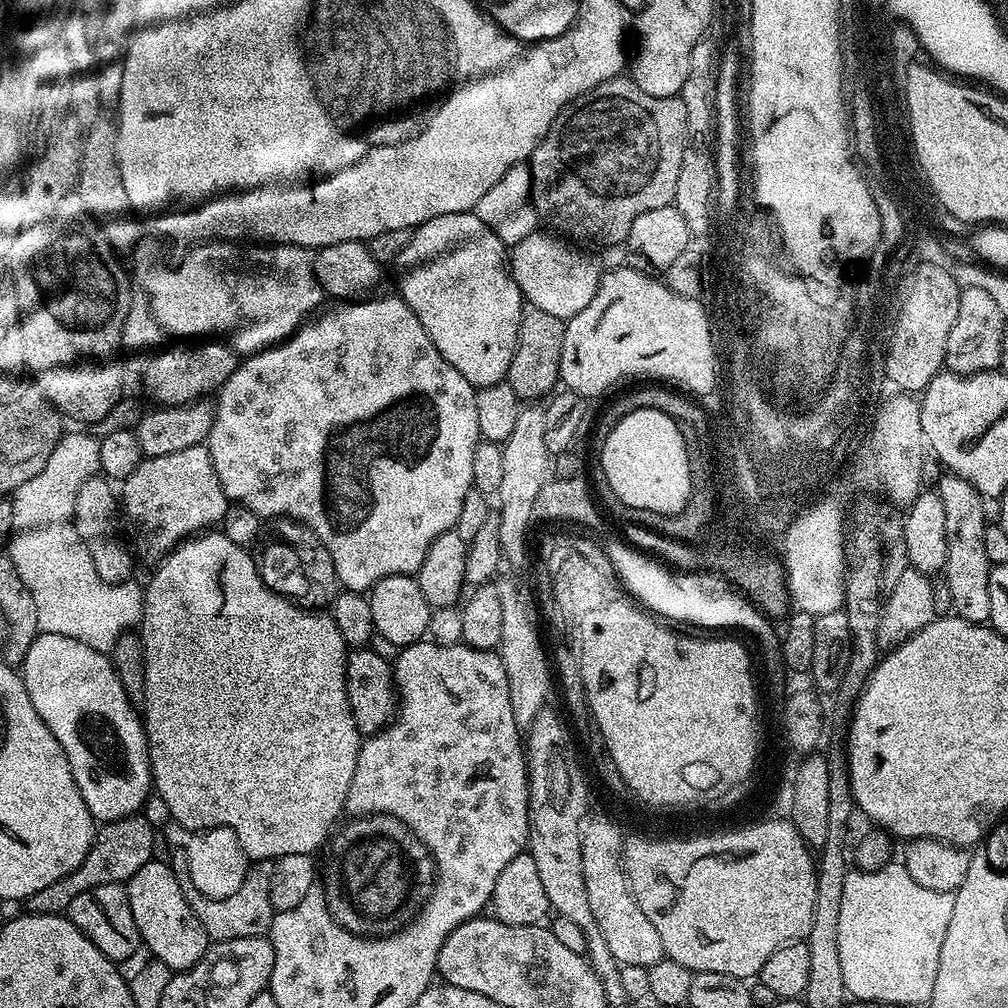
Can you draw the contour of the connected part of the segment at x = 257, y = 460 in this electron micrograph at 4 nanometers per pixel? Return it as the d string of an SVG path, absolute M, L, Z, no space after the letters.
M399 298L380 299L344 302L336 306L340 308L321 311L311 322L297 328L284 343L249 355L245 359L248 361L245 364L243 361L236 368L215 397L212 430L206 441L218 480L222 482L222 490L232 504L246 506L261 518L272 516L296 520L314 530L322 546L330 550L330 558L334 558L334 570L341 585L347 591L361 594L367 593L387 576L406 576L419 572L435 540L444 532L455 529L462 514L464 499L473 491L474 450L482 440L478 430L477 389L466 382L466 378L462 378L462 374L458 374L458 370L454 370L454 366L450 366L442 354L438 354L434 342L426 330L422 330L422 322L418 322L414 310L410 310L408 304Z

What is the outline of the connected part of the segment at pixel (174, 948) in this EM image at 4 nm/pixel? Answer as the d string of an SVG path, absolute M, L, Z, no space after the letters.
M153 858L126 882L130 910L134 910L134 922L140 931L142 944L157 960L166 962L173 970L183 970L194 966L204 957L210 947L208 935L186 902L176 881L171 863Z

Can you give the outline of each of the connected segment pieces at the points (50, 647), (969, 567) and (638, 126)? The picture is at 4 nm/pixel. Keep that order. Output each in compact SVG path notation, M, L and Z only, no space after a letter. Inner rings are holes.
M40 632L36 637L36 641L32 643L30 650L26 654L22 665L22 675L24 677L24 685L26 686L26 694L30 694L30 702L34 702L34 710L38 710L38 718L42 718L42 722L46 722L50 734L54 734L54 738L58 738L58 746L62 746L62 750L66 754L66 762L70 762L70 770L74 774L74 782L78 786L78 790L82 794L82 798L86 802L86 806L93 818L100 822L107 822L109 820L121 820L127 816L137 815L143 809L140 807L143 806L148 792L150 796L154 788L152 782L152 764L148 760L148 736L144 732L144 722L141 713L138 711L137 705L130 702L130 698L118 678L111 659L105 653L94 650L74 638L66 638L62 634Z
M944 474L935 492L942 498L946 510L946 562L942 569L948 596L952 599L951 611L971 624L987 625L990 621L990 570L992 564L986 558L986 545L982 543L985 497L970 486L966 478Z
M630 78L607 80L594 89L590 100L593 104L578 109L568 121L565 119L532 151L532 199L537 213L543 219L545 216L557 233L576 242L589 240L592 244L620 246L627 241L638 214L675 201L678 172L682 170L682 154L688 142L686 102L680 96L654 98Z

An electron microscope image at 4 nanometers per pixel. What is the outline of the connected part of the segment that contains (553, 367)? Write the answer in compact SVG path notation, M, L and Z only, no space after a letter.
M525 307L518 330L518 346L514 350L514 358L506 377L506 383L512 387L521 402L543 401L553 391L551 388L561 383L560 359L564 325L565 321L554 318L554 314L546 314L546 310Z

